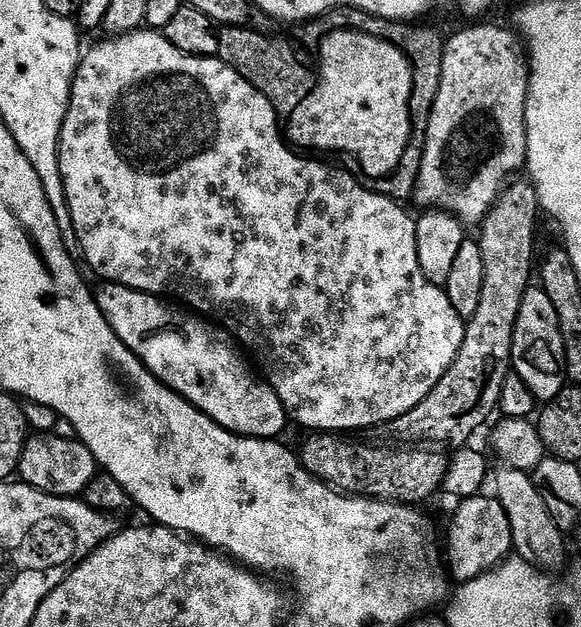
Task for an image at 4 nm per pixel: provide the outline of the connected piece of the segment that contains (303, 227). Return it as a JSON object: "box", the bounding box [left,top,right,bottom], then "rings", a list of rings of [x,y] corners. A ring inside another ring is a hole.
{"box":[60,31,465,431],"rings":[[[137,31],[127,33],[122,37],[104,39],[101,44],[91,47],[83,54],[82,59],[108,59],[102,55],[120,53],[132,55],[132,51],[140,51],[142,63],[148,61],[150,71],[178,73],[178,75],[198,75],[206,83],[206,111],[202,117],[202,105],[186,111],[170,111],[164,115],[156,115],[152,119],[144,119],[144,187],[140,187],[140,179],[122,165],[122,161],[108,147],[108,127],[106,139],[98,139],[98,131],[94,129],[94,121],[82,121],[80,111],[80,91],[72,93],[72,101],[68,105],[68,114],[60,136],[60,174],[64,180],[66,203],[70,207],[70,219],[74,223],[74,231],[82,243],[83,260],[97,273],[104,277],[105,282],[114,285],[125,285],[143,293],[163,295],[165,298],[177,297],[185,301],[189,310],[200,315],[213,313],[217,322],[223,323],[230,330],[231,336],[245,350],[253,349],[258,360],[264,364],[266,380],[280,397],[284,408],[288,410],[291,420],[308,429],[315,431],[364,431],[371,425],[380,425],[383,421],[395,423],[399,417],[406,415],[446,375],[446,371],[454,363],[458,351],[464,342],[465,318],[454,307],[447,292],[437,282],[424,274],[418,255],[418,235],[416,234],[417,218],[411,217],[404,210],[405,206],[385,193],[376,192],[375,188],[363,185],[363,180],[355,181],[344,169],[331,169],[320,161],[311,161],[311,156],[301,155],[295,148],[290,147],[282,132],[282,121],[272,106],[272,101],[266,99],[238,71],[231,69],[219,56],[191,57],[188,53],[178,51],[160,31]],[[98,163],[108,163],[114,175],[80,175],[92,173]]]}

